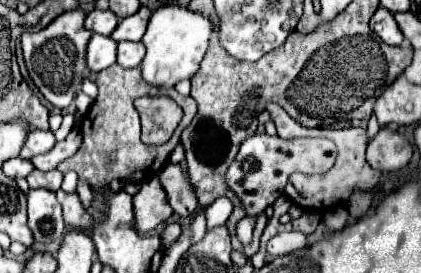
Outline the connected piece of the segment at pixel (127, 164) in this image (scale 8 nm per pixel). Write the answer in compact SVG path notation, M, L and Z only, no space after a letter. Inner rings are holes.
M118 64L98 72L96 86L98 86L98 98L94 100L94 108L90 106L80 128L82 146L72 158L64 160L58 166L58 170L62 172L74 170L78 178L84 180L92 190L104 190L110 184L110 180L130 180L130 178L144 180L160 174L180 138L170 138L162 146L124 146L124 142L140 142L140 118L132 102L138 96L162 96L162 94L168 96L168 90L156 90L156 86L148 86L138 68L126 70ZM88 122L90 122L90 134L88 134Z

